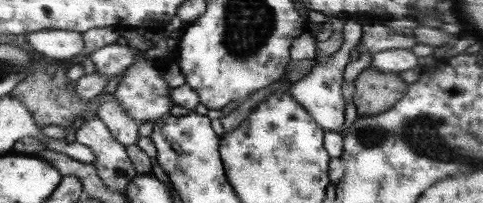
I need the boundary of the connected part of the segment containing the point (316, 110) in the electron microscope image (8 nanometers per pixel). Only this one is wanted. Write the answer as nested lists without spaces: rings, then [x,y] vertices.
[[[347,20],[343,26],[344,42],[340,50],[335,52],[329,62],[317,62],[311,72],[298,82],[291,84],[287,90],[292,97],[304,106],[309,114],[324,128],[325,131],[334,130],[342,133],[345,120],[347,102],[343,96],[344,73],[346,65],[350,62],[350,52],[359,44],[363,35],[363,25],[356,20]]]

